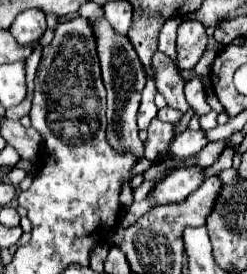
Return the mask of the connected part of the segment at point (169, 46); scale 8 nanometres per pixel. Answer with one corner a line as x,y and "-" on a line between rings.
169,19
165,25
163,25
163,29
161,29
161,33
159,33
159,51
163,51
169,59
173,59
173,63
177,63
175,61
175,33
177,33
177,25
179,25
181,21
179,19

